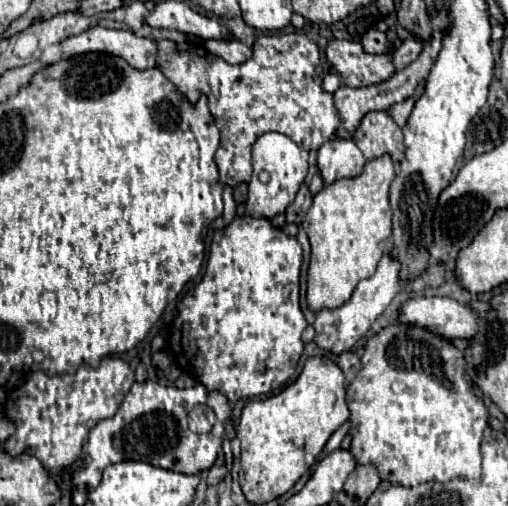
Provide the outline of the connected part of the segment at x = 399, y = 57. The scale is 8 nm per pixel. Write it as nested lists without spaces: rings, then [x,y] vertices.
[[[416,37],[406,39],[396,51],[394,51],[394,65],[398,69],[404,69],[406,65],[410,65],[422,51],[422,41],[416,41]]]

